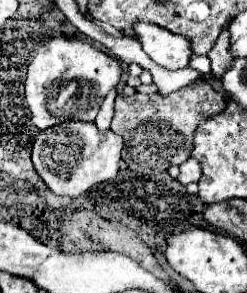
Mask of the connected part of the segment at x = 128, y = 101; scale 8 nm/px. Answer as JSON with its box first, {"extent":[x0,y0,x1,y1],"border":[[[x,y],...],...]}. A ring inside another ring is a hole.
{"extent":[110,82,226,174],"border":[[[196,82],[188,88],[172,92],[168,96],[152,94],[152,110],[146,100],[138,96],[116,96],[116,114],[110,130],[124,138],[122,160],[128,164],[128,170],[138,174],[156,174],[164,172],[174,164],[184,164],[192,154],[194,130],[202,120],[208,120],[220,114],[226,108],[226,100],[206,82]]]}

